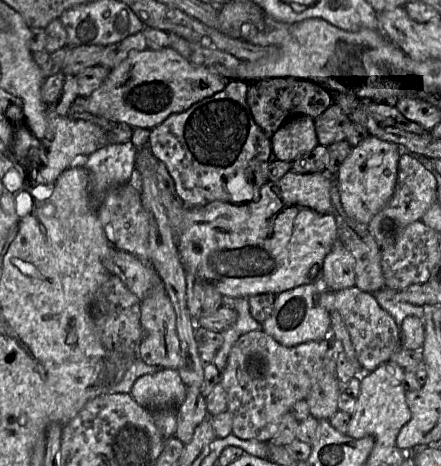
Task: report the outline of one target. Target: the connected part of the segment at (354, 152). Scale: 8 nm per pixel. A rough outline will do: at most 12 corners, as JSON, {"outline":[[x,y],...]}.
{"outline":[[371,135],[336,174],[341,204],[367,225],[396,185],[399,145]]}

